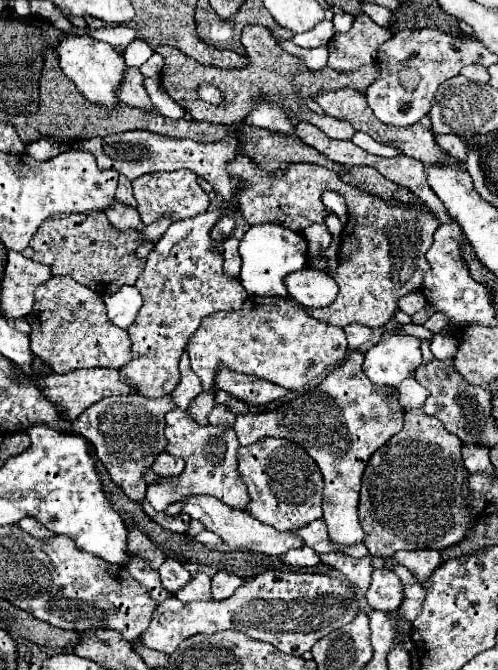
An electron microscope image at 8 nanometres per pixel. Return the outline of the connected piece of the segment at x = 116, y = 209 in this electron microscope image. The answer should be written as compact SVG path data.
M115 200L115 204L111 204L109 212L105 212L109 222L115 224L117 230L129 230L129 228L141 228L141 218L139 212L135 208L127 208L125 204L119 204Z

